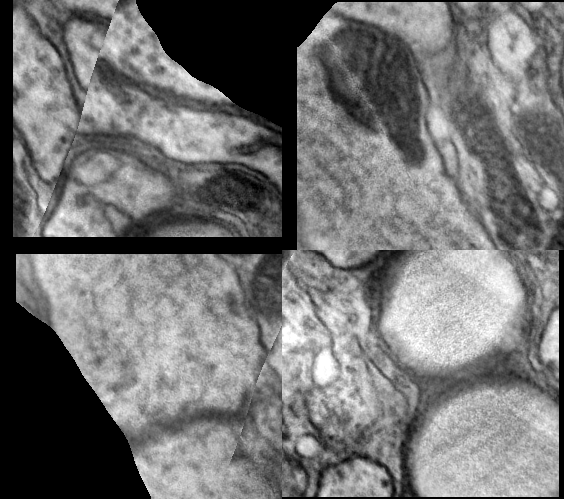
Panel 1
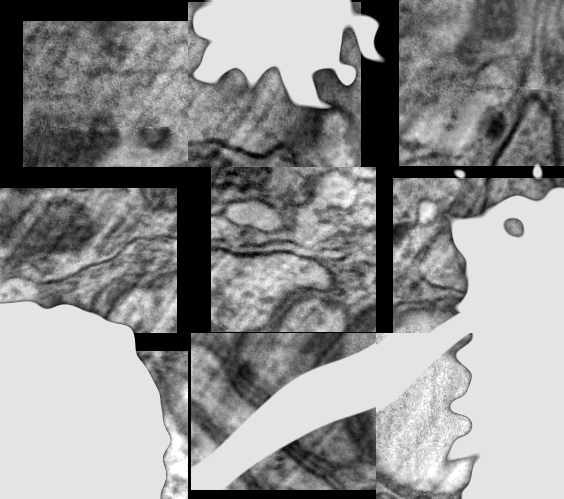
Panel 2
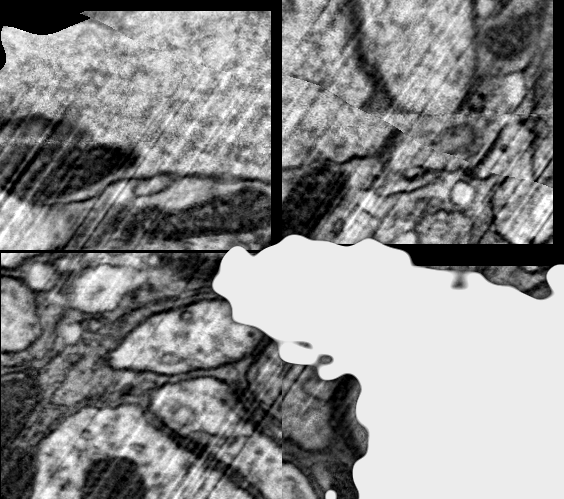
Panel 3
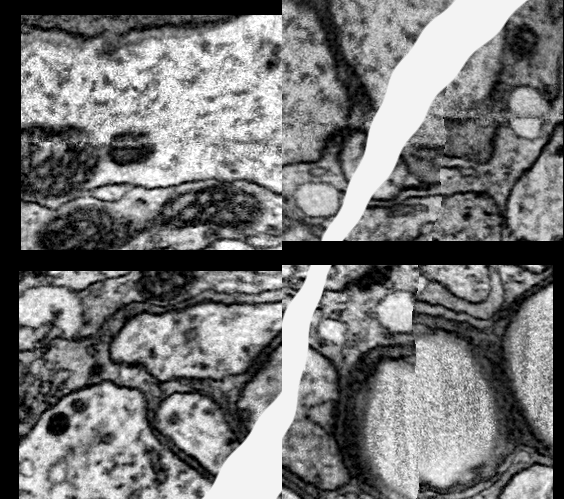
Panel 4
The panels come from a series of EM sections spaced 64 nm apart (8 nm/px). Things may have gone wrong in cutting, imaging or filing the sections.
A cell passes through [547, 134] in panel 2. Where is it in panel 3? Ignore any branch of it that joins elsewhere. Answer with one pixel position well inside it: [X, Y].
[527, 207]

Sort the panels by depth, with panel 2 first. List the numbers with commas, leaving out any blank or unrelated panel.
2, 4, 1, 3

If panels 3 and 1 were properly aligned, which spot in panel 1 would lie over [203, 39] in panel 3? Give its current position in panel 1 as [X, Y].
[94, 299]

